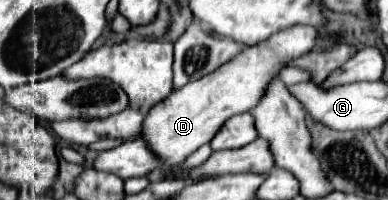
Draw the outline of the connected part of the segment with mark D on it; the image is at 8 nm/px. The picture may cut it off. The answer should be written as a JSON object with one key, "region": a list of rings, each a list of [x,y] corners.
{"region":[[[296,25],[292,29],[284,29],[262,45],[244,49],[238,57],[224,63],[214,73],[180,89],[174,89],[164,101],[148,111],[142,123],[142,139],[146,141],[148,149],[158,157],[160,165],[168,169],[182,165],[198,147],[212,141],[228,117],[246,113],[256,107],[268,81],[286,65],[286,61],[292,61],[310,51],[314,47],[314,41],[314,27]]]}

